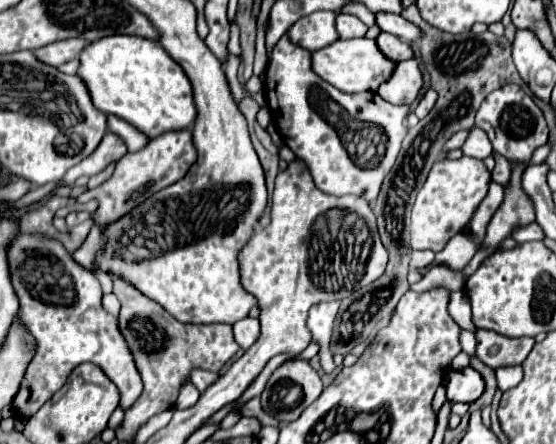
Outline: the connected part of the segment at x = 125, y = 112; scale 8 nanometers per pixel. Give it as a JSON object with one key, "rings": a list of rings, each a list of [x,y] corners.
{"rings":[[[126,35],[98,39],[82,51],[78,75],[88,83],[92,103],[98,111],[128,121],[148,139],[168,131],[192,129],[196,121],[198,111],[194,105],[192,83],[158,41]]]}

